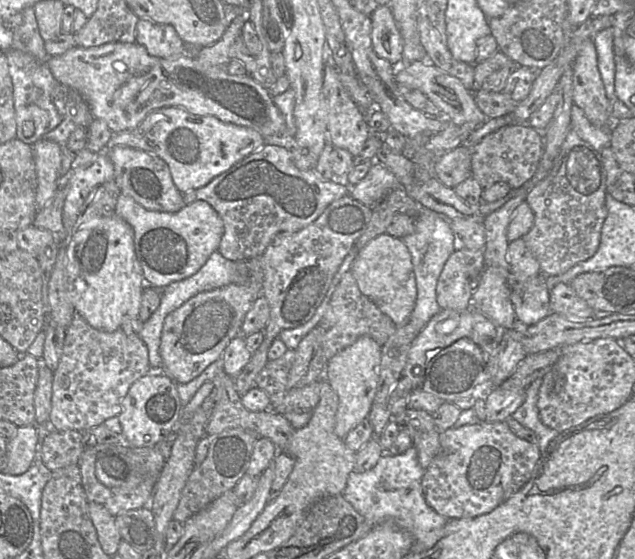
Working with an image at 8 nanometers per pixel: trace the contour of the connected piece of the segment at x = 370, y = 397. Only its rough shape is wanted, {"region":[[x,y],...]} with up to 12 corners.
{"region":[[369,336],[327,361],[338,395],[335,433],[368,418],[381,346]]}

